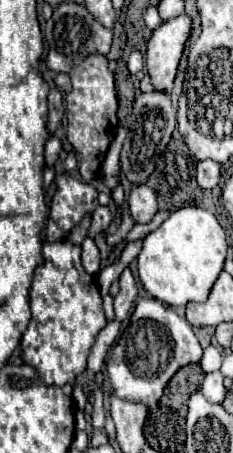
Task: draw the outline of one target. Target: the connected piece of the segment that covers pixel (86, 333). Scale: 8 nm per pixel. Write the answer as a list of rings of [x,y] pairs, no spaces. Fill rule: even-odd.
[[[70,240],[44,242],[44,262],[36,268],[30,286],[32,320],[20,340],[20,356],[24,364],[38,370],[40,382],[46,386],[64,386],[82,374],[86,370],[86,358],[98,332],[108,324],[102,308],[98,280],[96,276],[84,272],[80,254],[82,248]],[[70,270],[78,272],[78,282],[70,288],[64,288],[64,278]]]

